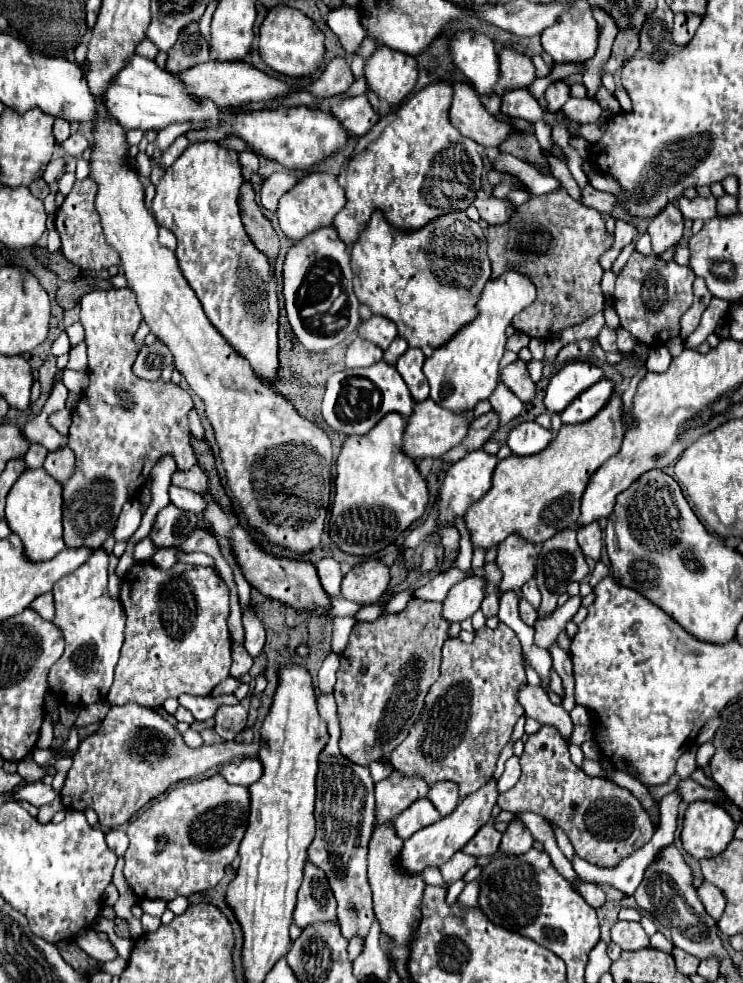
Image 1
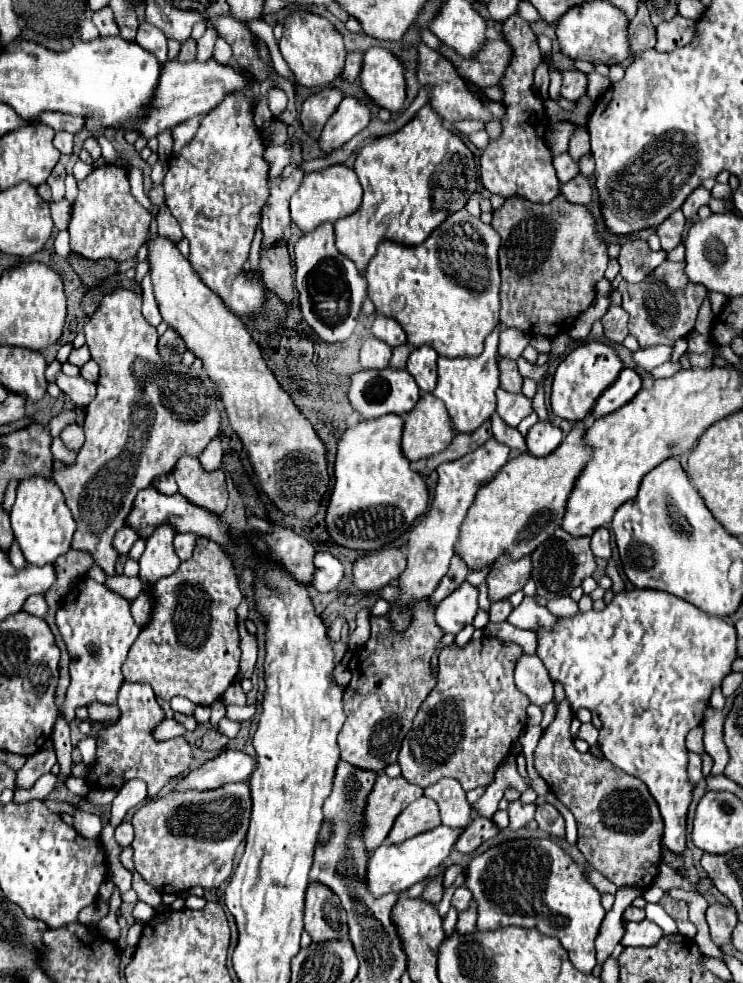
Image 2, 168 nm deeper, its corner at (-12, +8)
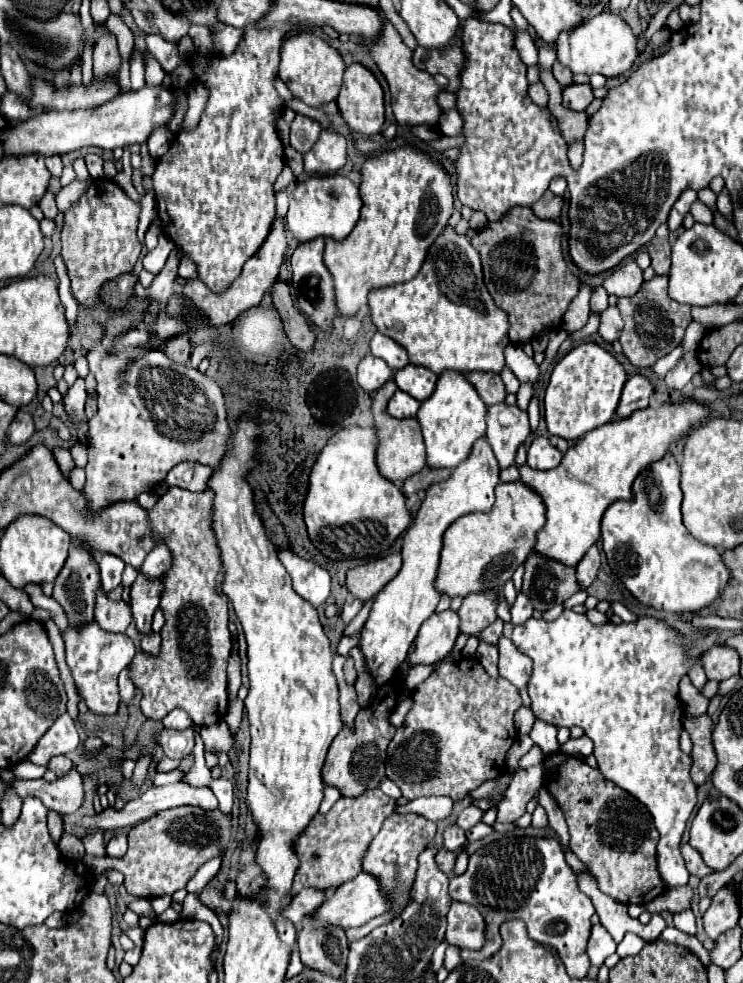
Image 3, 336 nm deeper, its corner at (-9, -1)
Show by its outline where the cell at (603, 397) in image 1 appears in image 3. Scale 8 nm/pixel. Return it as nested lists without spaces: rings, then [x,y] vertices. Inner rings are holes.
[[[640,374],[630,376],[624,384],[622,398],[620,398],[620,404],[618,404],[618,410],[616,410],[618,418],[628,418],[636,410],[646,408],[652,392],[654,392],[654,386],[646,376],[640,376]]]

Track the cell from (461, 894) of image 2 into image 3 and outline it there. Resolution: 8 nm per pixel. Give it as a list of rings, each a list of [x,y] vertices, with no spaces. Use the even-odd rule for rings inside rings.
[[[452,902],[448,912],[448,930],[446,942],[450,946],[480,950],[484,946],[484,932],[486,932],[484,916],[478,908],[462,902]]]

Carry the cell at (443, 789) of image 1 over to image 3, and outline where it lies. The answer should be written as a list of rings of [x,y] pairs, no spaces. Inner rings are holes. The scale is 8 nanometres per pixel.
[[[454,824],[446,828],[444,832],[444,848],[450,852],[458,852],[466,844],[466,836],[462,828],[456,828]]]

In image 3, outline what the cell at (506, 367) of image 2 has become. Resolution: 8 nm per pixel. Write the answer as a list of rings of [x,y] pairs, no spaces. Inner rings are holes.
[[[464,372],[464,376],[470,378],[470,384],[474,384],[478,396],[482,396],[486,406],[504,402],[506,390],[504,390],[500,376],[496,376],[492,372]]]

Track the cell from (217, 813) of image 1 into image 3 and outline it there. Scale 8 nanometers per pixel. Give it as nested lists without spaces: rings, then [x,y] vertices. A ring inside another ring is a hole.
[[[178,806],[156,816],[138,822],[128,832],[128,852],[124,858],[94,858],[88,862],[94,874],[114,868],[124,874],[124,888],[130,896],[156,898],[162,894],[174,894],[186,888],[196,870],[218,854],[222,844],[232,838],[232,816],[224,816],[220,810],[204,812],[194,806]]]

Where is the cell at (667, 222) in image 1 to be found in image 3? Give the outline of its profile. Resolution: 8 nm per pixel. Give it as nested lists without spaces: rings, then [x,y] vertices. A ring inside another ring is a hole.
[[[662,224],[654,236],[654,240],[650,240],[650,244],[646,246],[650,260],[652,260],[652,268],[656,272],[656,276],[668,276],[670,270],[670,242],[668,242],[668,226]]]

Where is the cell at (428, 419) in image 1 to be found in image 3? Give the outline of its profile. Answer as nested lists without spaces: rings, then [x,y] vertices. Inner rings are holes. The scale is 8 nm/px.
[[[392,377],[374,394],[372,416],[374,416],[374,428],[376,428],[376,440],[378,440],[378,444],[376,444],[378,472],[382,472],[382,476],[386,480],[392,480],[394,484],[402,484],[406,478],[410,478],[412,474],[420,472],[426,466],[426,450],[424,450],[420,424],[416,418],[396,419],[386,414],[387,401],[397,389]]]

